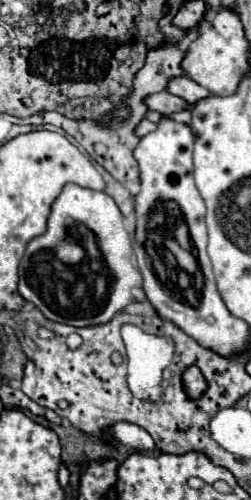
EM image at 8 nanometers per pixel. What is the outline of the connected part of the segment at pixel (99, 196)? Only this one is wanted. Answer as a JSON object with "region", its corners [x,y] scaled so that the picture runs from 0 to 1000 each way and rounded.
{"region":[[[271,366],[207,410],[207,426],[191,434],[191,462],[135,474],[104,494],[104,506],[80,522],[72,586],[104,602],[135,606],[199,642],[287,654],[359,654],[414,650],[462,626],[542,606],[542,594],[526,590],[534,574],[566,574],[566,550],[534,530],[526,482],[494,454],[494,434],[470,410],[422,386]]]}

